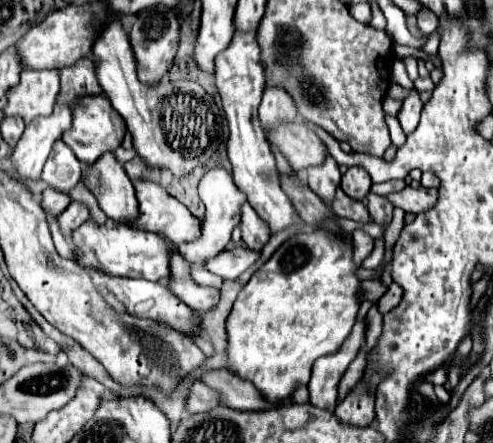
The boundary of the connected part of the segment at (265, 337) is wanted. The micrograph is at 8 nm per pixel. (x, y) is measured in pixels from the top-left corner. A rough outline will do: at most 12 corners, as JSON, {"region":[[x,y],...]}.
{"region":[[290,236],[226,320],[230,372],[290,400],[352,332],[352,238]]}

